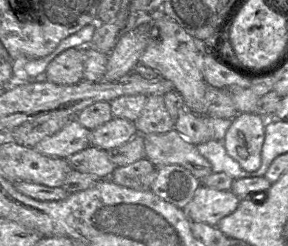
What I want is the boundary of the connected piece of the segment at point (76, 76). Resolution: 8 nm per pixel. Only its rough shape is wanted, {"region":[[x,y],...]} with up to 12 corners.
{"region":[[83,48],[49,63],[45,79],[60,85],[83,80]]}

